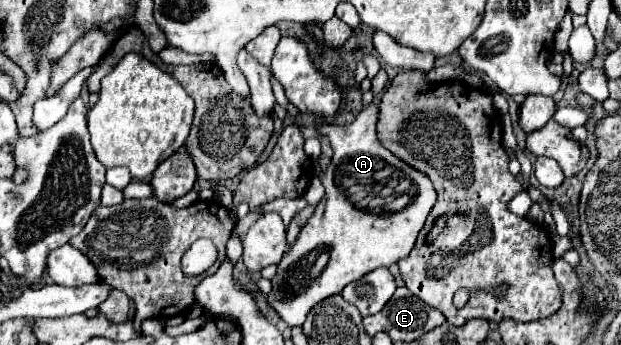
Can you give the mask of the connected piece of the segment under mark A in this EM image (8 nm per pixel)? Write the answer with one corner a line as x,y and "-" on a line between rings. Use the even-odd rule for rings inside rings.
375,103
365,107
357,115
357,119
345,127
317,125
317,131
321,135
327,135
333,147
331,165
321,175
325,197
315,207
313,217
301,229
295,245
287,251
287,255
283,255
277,275
271,279
273,289
269,293
271,307
277,309
283,321
291,327
303,325
305,315
313,305
329,295
339,293
347,283
361,279
365,273
377,267
391,267
399,259
407,257
433,205
437,203
437,193
431,179
381,147
375,137
375,125
-
395,169
411,179
413,187
417,189
417,197
413,197
413,203
399,213
375,213
373,209
369,209
369,201
379,195
385,181

